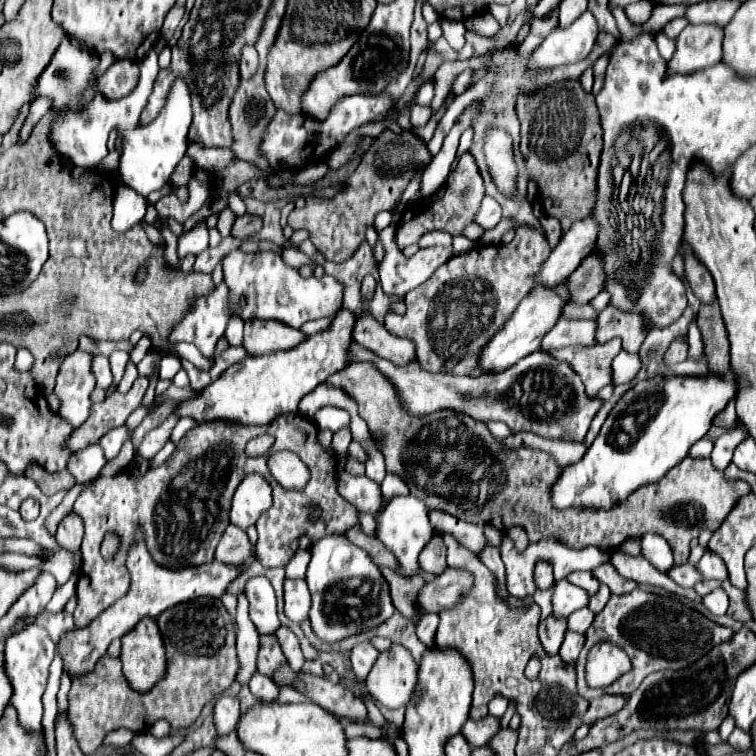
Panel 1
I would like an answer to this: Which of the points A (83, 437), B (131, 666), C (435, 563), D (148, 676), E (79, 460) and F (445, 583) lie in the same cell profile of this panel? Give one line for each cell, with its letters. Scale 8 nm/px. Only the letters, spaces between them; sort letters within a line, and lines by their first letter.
A
B D
C
E
F

